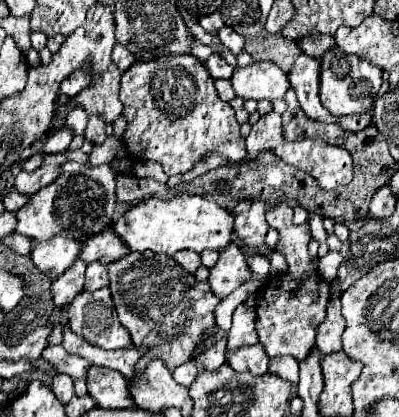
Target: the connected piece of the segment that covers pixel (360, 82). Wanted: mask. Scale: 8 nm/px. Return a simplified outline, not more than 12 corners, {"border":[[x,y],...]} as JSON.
{"border":[[332,48],[320,58],[320,102],[334,116],[374,106],[382,70]]}

